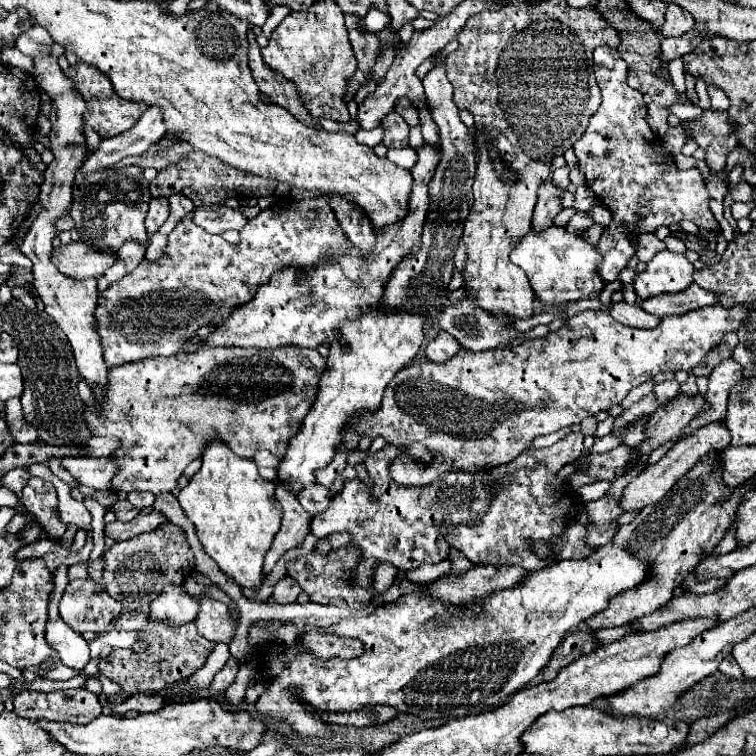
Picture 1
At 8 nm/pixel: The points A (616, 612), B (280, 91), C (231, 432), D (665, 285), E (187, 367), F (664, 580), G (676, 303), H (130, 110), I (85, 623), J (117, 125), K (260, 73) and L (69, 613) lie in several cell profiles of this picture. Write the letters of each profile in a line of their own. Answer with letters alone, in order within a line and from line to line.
A F
B K
C E
D
G
H J
I L

